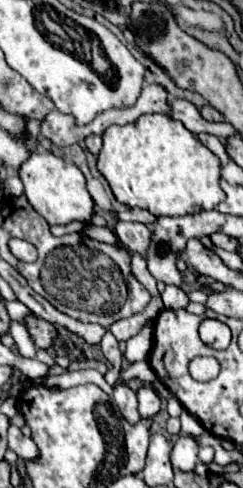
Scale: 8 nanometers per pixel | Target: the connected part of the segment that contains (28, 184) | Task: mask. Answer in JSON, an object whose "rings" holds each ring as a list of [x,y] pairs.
{"rings":[[[32,150],[32,156],[20,166],[20,178],[24,182],[24,194],[34,210],[48,224],[70,224],[74,220],[92,224],[94,200],[86,190],[86,178],[76,164],[66,162],[54,154],[40,154]]]}

